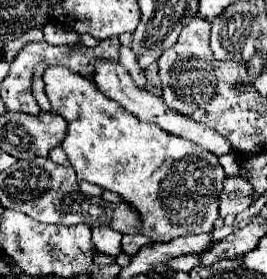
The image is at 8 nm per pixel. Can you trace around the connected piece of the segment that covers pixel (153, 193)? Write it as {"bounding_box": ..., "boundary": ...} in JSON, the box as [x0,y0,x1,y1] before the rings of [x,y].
{"bounding_box":[42,67,226,241],"boundary":[[[48,67],[42,79],[52,111],[68,123],[62,149],[78,181],[96,183],[132,203],[142,217],[140,233],[152,241],[170,241],[214,229],[218,193],[226,177],[214,153],[174,137],[158,125],[138,121],[116,101],[104,97],[90,79],[80,77],[68,67]]]}

